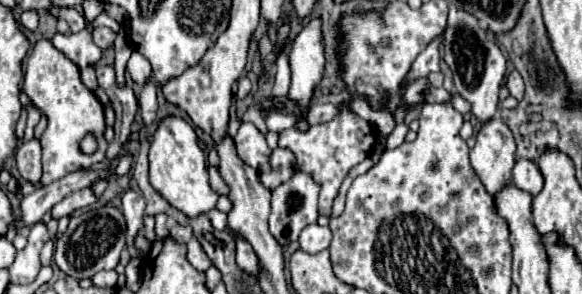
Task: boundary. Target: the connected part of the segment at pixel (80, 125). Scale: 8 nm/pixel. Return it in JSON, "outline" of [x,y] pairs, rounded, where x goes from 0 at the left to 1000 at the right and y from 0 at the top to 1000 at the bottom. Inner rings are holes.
{"outline":[[[79,129],[65,136],[55,163],[55,184],[45,211],[45,259],[41,259],[41,306],[55,340],[55,306],[65,306],[65,367],[79,388],[82,429],[69,469],[72,490],[72,626],[86,626],[120,585],[155,571],[175,544],[182,544],[186,483],[179,476],[179,367],[172,340],[155,313],[134,252],[134,224],[117,204],[107,177],[93,163],[93,150]],[[151,463],[165,463],[168,510],[162,524],[137,517],[137,483]]]}

